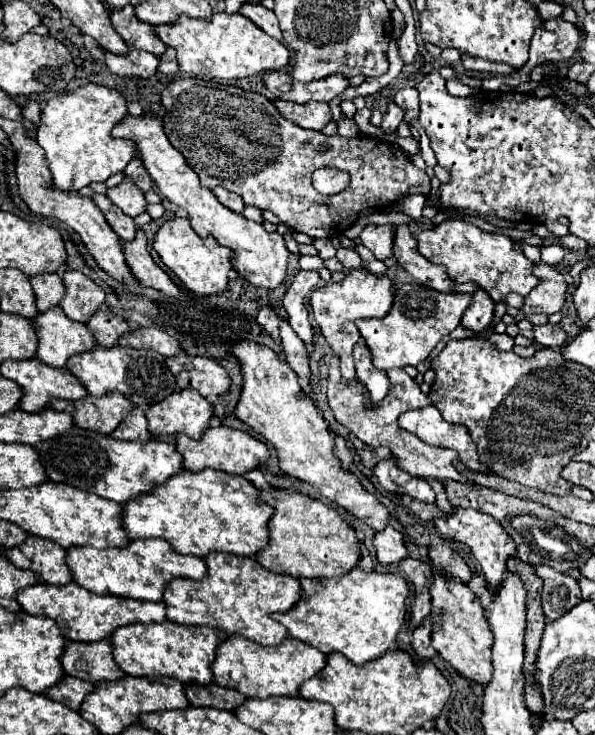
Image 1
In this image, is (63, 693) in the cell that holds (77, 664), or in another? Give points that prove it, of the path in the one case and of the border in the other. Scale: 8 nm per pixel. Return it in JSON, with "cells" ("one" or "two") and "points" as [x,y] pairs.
{"cells":"two","points":[[67,675],[75,676],[76,678],[80,678],[80,680],[86,680],[86,682],[92,682],[92,684],[95,685]]}

